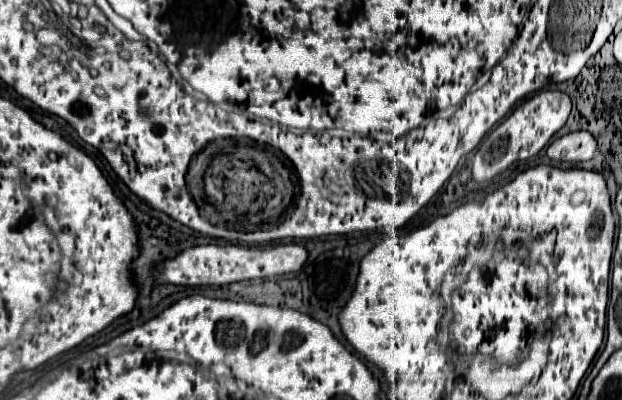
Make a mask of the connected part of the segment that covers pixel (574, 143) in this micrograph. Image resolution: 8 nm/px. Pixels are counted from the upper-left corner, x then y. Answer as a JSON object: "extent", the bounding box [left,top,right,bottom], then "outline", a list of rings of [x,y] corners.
{"extent":[546,131,598,163],"outline":[[[574,131],[564,137],[558,137],[546,151],[552,161],[568,161],[582,163],[594,157],[598,151],[598,143],[590,131]]]}

